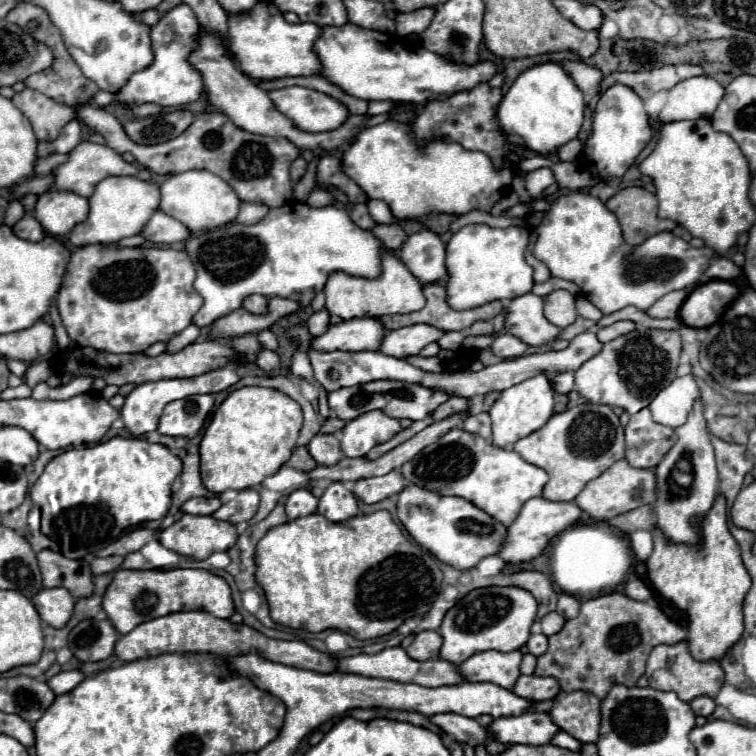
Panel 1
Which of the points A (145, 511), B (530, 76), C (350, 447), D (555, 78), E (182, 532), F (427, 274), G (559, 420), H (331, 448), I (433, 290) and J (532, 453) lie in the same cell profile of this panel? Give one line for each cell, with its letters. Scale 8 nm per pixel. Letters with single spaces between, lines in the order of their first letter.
A
B D
C
E
F
G J
H
I

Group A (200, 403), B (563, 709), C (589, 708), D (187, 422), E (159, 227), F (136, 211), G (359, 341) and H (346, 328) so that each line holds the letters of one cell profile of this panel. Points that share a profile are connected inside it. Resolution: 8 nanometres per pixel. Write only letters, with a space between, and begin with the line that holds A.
A D
B C
E
F
G H

